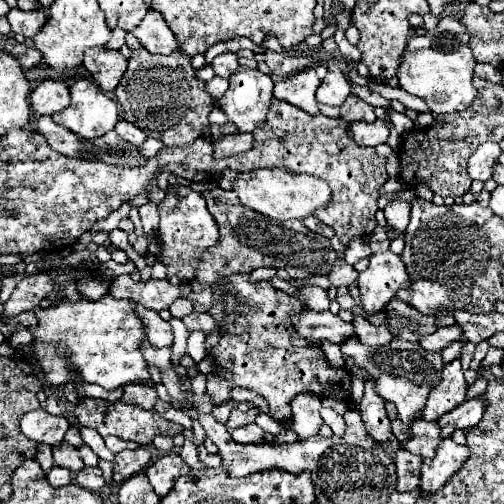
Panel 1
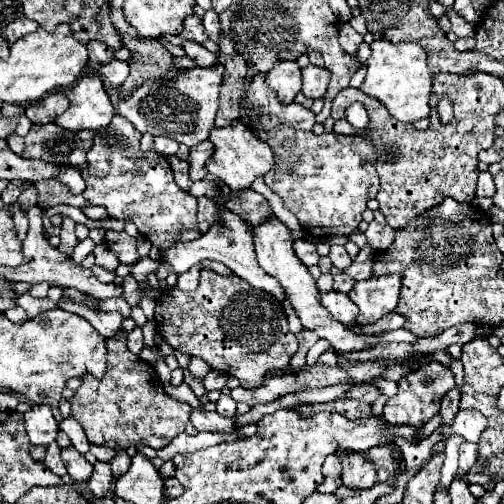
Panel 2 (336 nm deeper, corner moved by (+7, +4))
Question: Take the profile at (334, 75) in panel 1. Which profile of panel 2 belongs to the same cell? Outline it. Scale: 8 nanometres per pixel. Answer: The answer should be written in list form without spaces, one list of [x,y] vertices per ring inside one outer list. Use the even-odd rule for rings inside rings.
[[[308,64],[306,68],[302,68],[302,94],[312,100],[322,98],[326,94],[328,80],[330,80],[330,72],[326,68]]]

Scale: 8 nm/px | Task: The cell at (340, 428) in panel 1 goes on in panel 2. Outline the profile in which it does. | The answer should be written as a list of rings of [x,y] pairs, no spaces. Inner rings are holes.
[[[336,450],[338,456],[342,456],[342,484],[352,490],[368,490],[376,484],[376,474],[372,462],[364,460],[362,454]]]

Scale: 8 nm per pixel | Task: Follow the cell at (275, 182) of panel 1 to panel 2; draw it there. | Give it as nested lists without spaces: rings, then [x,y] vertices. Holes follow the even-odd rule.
[[[234,120],[230,126],[224,126],[224,128],[214,128],[210,132],[210,138],[208,138],[212,144],[214,144],[214,154],[210,156],[206,168],[208,172],[230,186],[230,196],[236,198],[238,192],[242,190],[248,190],[254,182],[256,176],[264,176],[266,172],[270,172],[274,168],[274,152],[272,148],[262,142],[246,124],[242,124],[240,120]]]

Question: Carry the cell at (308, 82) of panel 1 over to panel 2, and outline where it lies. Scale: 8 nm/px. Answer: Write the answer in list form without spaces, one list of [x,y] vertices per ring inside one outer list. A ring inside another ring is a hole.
[[[280,62],[266,74],[266,84],[278,92],[282,104],[292,104],[294,96],[300,92],[302,74],[296,62]]]

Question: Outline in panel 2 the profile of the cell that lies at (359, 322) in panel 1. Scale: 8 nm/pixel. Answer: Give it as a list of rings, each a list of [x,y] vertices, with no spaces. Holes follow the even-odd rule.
[[[330,290],[330,292],[320,292],[320,304],[342,324],[356,324],[358,308],[356,304],[348,298],[348,294]]]

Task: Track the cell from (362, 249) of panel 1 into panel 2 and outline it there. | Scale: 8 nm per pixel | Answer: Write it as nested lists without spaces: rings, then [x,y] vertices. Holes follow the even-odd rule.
[[[330,246],[330,254],[328,256],[332,260],[332,266],[336,266],[340,270],[346,270],[352,264],[352,260],[350,260],[350,256],[348,256],[344,246]]]

